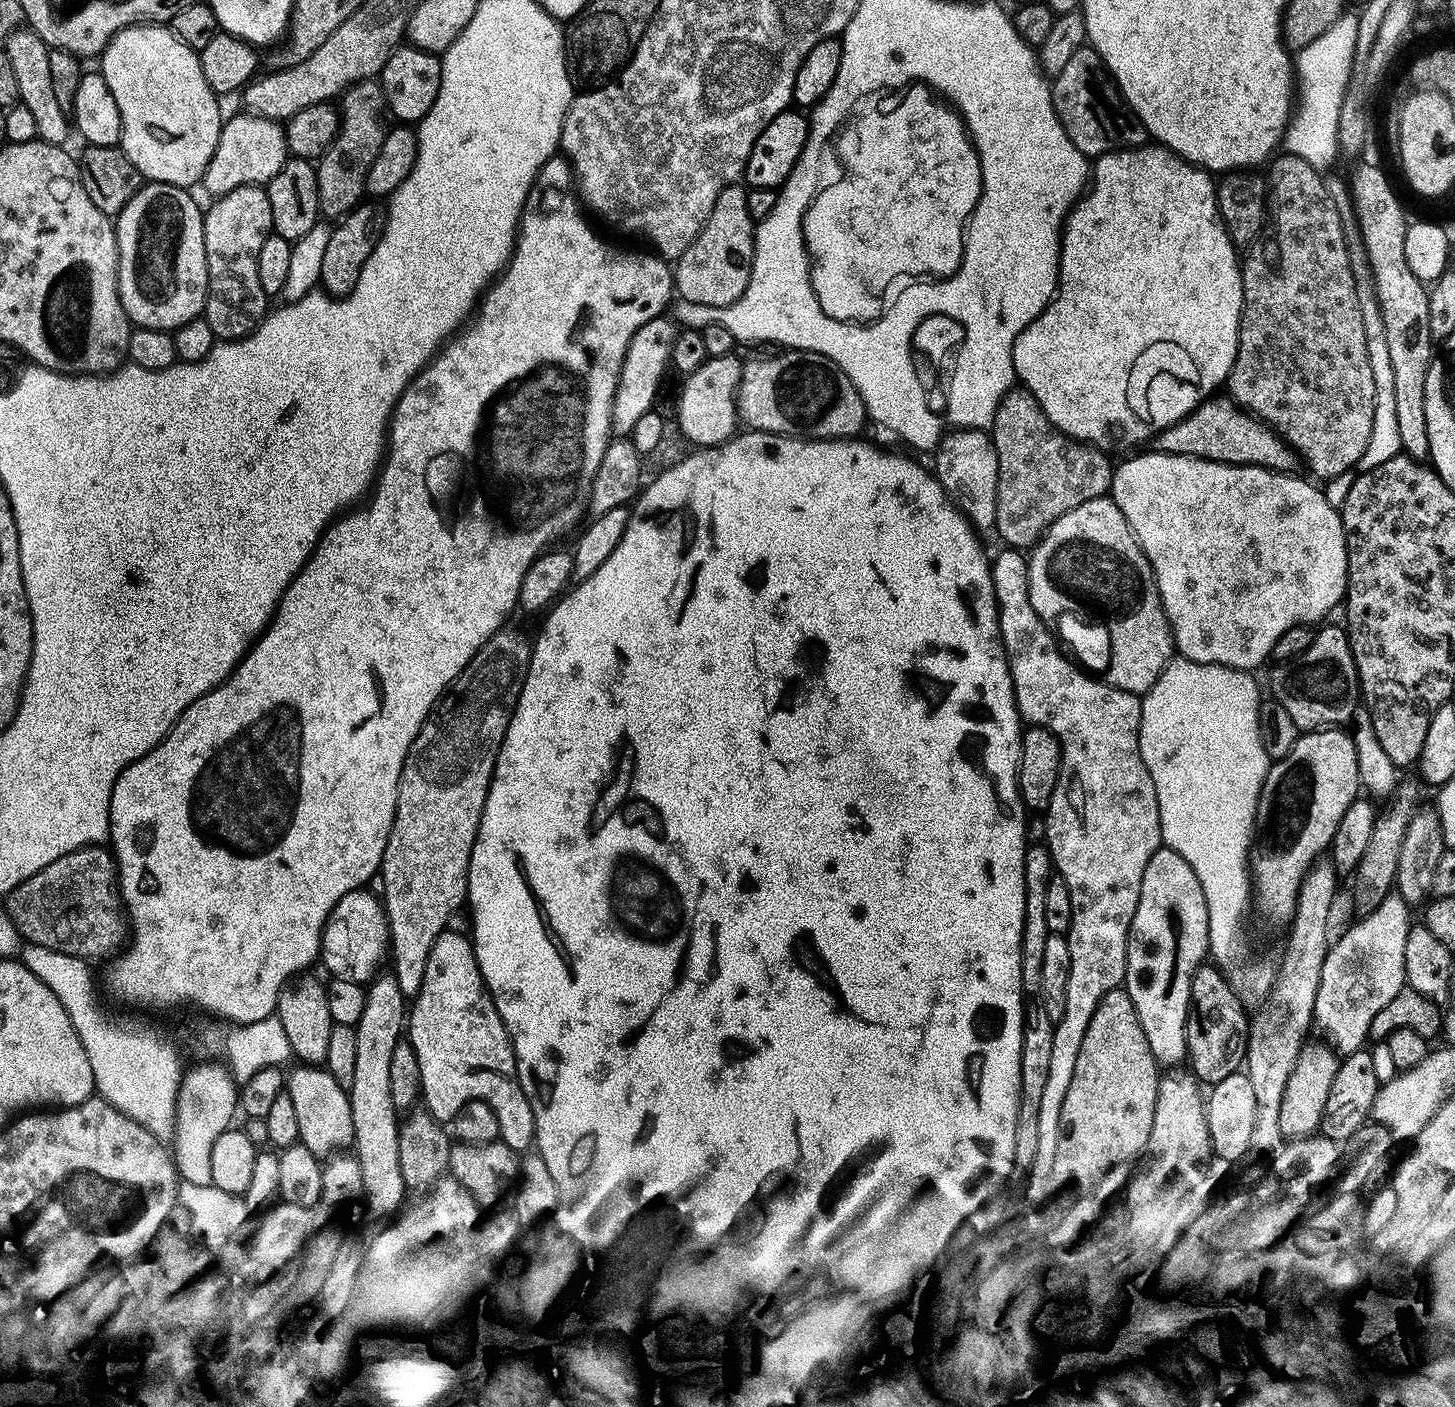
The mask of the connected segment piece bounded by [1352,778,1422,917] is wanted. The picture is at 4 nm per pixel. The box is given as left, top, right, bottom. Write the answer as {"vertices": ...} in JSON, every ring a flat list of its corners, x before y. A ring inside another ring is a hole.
{"vertices":[[1401,779,1389,799,1390,806,1377,815,1374,830,1371,831,1369,842,1366,842,1365,853,1359,859,1359,866,1352,874,1352,902,1357,917,1368,916,1381,905,1391,893,1396,881,1398,857,1401,853,1402,838,1405,837,1406,826,1410,818,1420,807,1421,783,1417,780]]}

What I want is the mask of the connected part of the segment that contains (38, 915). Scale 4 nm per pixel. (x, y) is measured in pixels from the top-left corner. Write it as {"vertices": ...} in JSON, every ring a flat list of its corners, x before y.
{"vertices":[[104,846,80,848,70,854,62,854,50,866,38,870,20,887,10,893,10,915,16,924,16,930,25,941,46,946,71,956,106,956,126,940,126,928,120,925,122,920,122,897,118,891,118,873,116,861,109,849]]}

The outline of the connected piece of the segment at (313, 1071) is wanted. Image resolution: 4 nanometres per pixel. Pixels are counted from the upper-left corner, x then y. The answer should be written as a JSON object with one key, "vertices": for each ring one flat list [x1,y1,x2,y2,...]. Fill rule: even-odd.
{"vertices":[[301,1063,296,1067,300,1068,287,1073,286,1091,291,1101,294,1102,295,1115,298,1117,299,1143,304,1144,306,1150,310,1150,310,1154,314,1154,318,1158,327,1158,337,1150,347,1149,344,1147,349,1147,354,1138,354,1118,350,1114,350,1102,348,1101,347,1091,342,1086,338,1086,338,1082,334,1082,334,1078,328,1072,327,1067,305,1063]]}

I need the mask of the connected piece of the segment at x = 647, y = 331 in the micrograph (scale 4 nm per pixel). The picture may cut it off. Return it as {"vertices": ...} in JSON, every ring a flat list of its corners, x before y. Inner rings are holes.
{"vertices":[[667,315,655,316,646,326,642,326,634,334,630,346,626,350,624,365,620,371,620,381,612,403,612,431,616,434,631,433,638,418,653,411,656,391,660,388,660,379,664,371,669,371,672,359,672,347,678,335,676,321]]}

